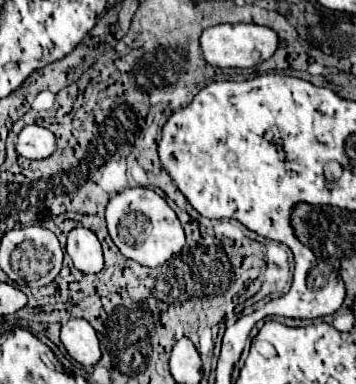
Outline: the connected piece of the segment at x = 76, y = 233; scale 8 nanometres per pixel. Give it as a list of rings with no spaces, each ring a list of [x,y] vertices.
[[[73,228],[67,236],[67,254],[83,274],[97,274],[103,268],[103,252],[97,236],[87,228]]]

